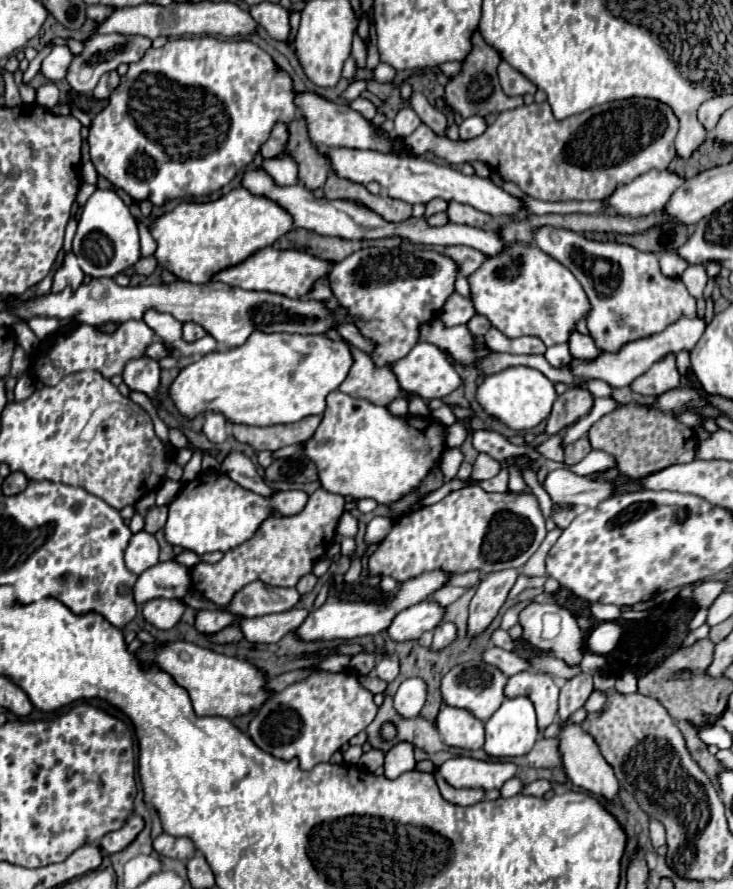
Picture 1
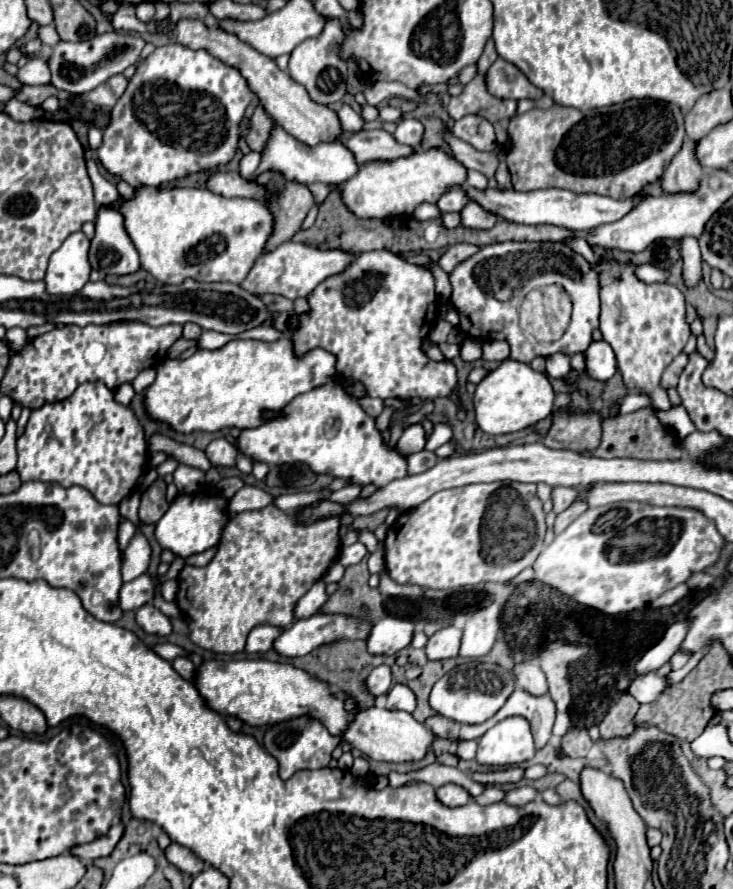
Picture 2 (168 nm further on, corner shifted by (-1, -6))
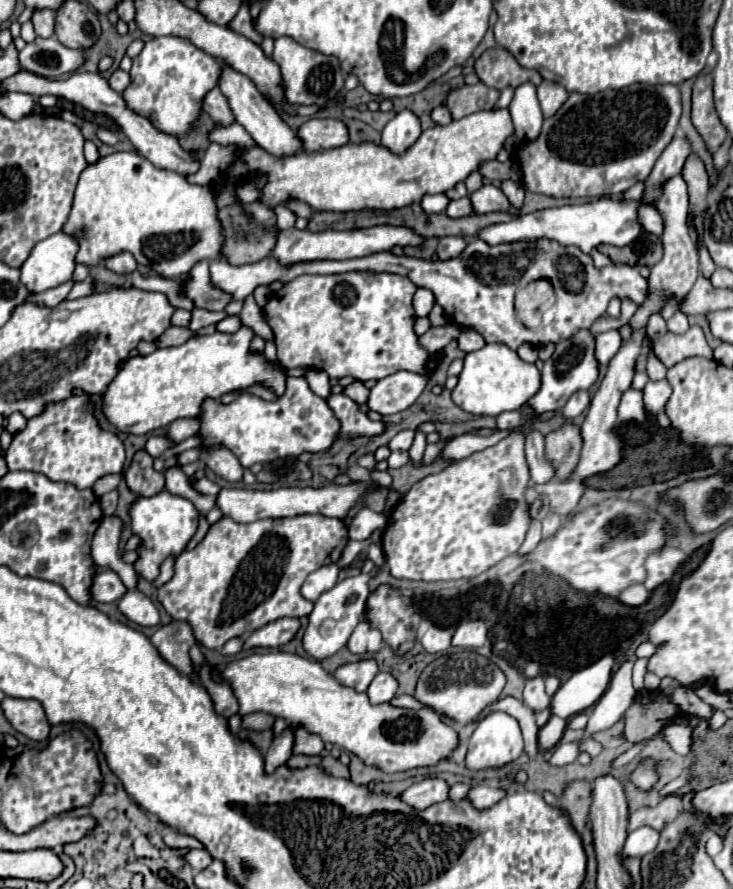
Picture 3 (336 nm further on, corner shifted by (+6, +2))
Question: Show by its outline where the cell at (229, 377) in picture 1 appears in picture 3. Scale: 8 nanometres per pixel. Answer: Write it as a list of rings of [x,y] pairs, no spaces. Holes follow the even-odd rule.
[[[241,327],[237,333],[227,335],[215,331],[213,335],[201,335],[201,337],[191,337],[183,345],[177,347],[165,347],[165,349],[155,349],[149,355],[135,355],[129,357],[125,363],[121,363],[117,375],[113,377],[113,383],[103,393],[101,399],[101,409],[103,415],[109,419],[113,427],[121,433],[133,433],[133,435],[143,435],[159,427],[167,427],[171,421],[181,419],[181,417],[197,417],[201,411],[201,403],[207,397],[221,399],[221,395],[235,391],[235,389],[245,389],[253,383],[263,383],[265,387],[273,389],[277,396],[285,393],[287,375],[277,369],[273,363],[265,361],[263,353],[251,353],[249,343],[253,339],[253,329],[251,327]]]

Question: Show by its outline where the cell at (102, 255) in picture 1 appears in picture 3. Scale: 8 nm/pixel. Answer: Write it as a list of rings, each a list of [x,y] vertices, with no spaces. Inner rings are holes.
[[[119,253],[119,255],[115,255],[115,257],[105,259],[105,263],[103,263],[103,265],[105,265],[107,269],[115,271],[115,273],[129,275],[129,273],[133,273],[133,271],[135,271],[137,261],[135,261],[135,259],[133,259],[133,255],[129,255],[129,253]]]

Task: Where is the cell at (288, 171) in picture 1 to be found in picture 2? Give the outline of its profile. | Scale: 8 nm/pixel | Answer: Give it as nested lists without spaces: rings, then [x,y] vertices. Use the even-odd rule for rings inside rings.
[[[248,153],[242,157],[240,161],[240,175],[242,177],[252,177],[256,171],[258,171],[258,165],[260,165],[260,155],[258,153]]]

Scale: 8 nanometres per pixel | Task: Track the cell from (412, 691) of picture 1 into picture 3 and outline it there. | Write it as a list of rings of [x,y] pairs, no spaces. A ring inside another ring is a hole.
[[[377,673],[373,683],[367,689],[367,697],[371,703],[387,703],[397,693],[397,681],[389,673]]]

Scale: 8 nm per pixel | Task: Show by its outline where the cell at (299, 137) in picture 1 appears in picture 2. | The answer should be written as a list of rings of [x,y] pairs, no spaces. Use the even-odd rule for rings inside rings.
[[[264,171],[262,175],[256,177],[256,181],[276,191],[274,199],[268,203],[276,219],[274,231],[266,243],[266,251],[270,251],[278,247],[280,243],[290,241],[292,235],[300,229],[304,217],[314,205],[314,195],[306,185],[284,179],[280,171]]]

